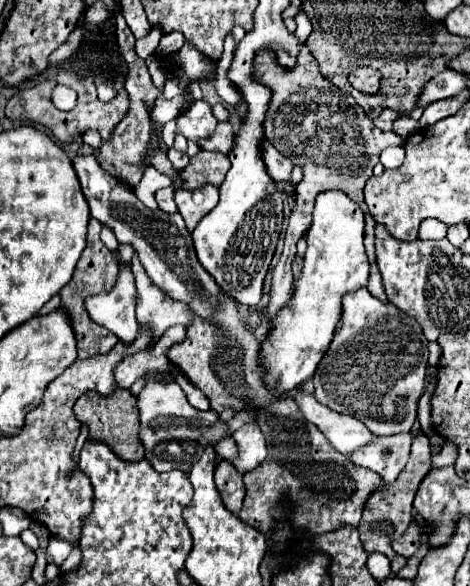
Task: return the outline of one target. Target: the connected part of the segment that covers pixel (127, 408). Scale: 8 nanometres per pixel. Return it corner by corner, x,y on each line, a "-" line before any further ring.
117,388
109,396
101,396
97,392
87,392
75,402
73,412
75,412
75,418
79,420
79,424
87,426
87,430
89,430
87,440
97,440
97,442
107,444
125,462
137,462
137,460
145,458
145,450
143,450
141,442
137,440
137,428
139,428
137,398
131,396
129,390

